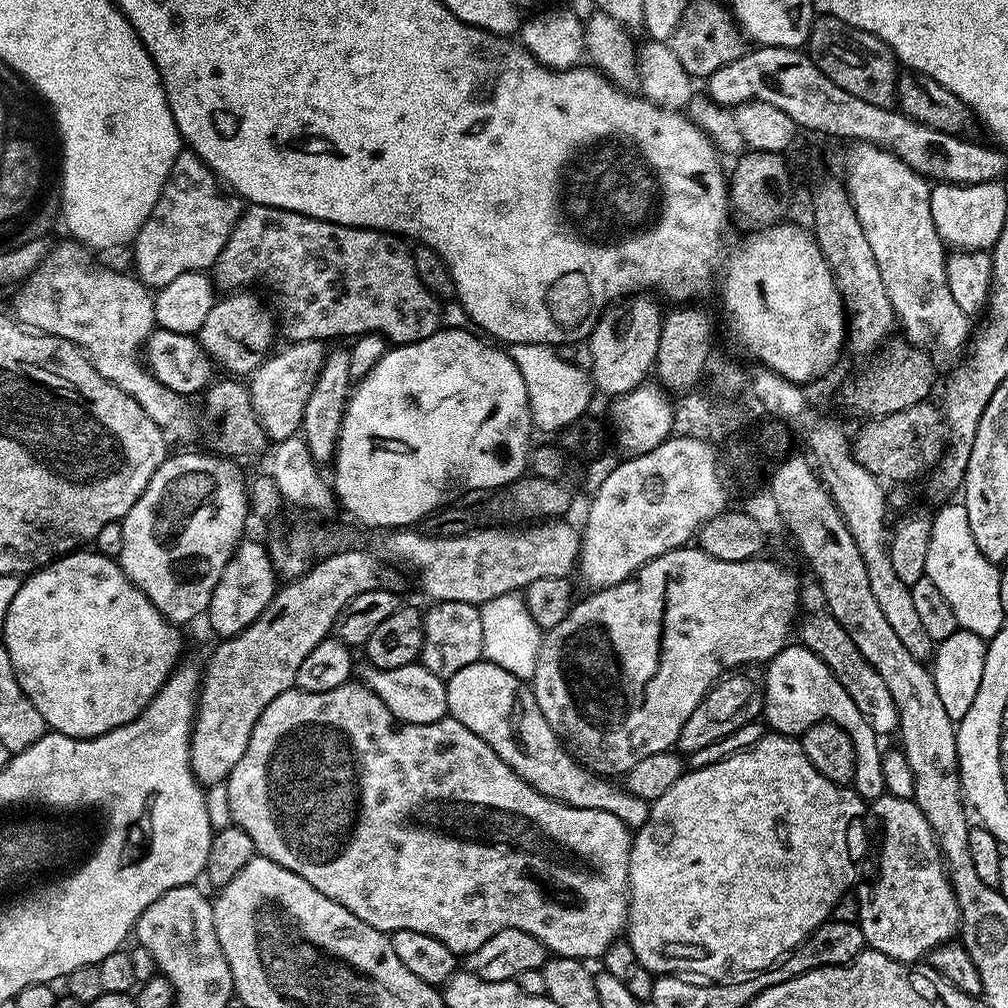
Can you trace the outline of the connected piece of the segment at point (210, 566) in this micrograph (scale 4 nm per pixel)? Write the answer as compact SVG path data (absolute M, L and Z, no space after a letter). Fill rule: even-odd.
M169 455L154 470L154 478L150 478L146 490L142 490L138 502L130 506L122 521L120 569L177 626L185 626L195 616L207 613L214 586L218 586L226 562L230 562L232 551L245 535L244 523L250 517L246 476L244 480L231 459L212 455Z

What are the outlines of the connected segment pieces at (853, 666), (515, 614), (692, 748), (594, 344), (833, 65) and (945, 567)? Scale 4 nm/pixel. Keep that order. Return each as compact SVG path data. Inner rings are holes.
M830 614L823 615L808 616L804 621L802 621L803 619L799 621L799 643L803 644L805 648L809 648L814 654L818 654L818 658L822 658L822 662L826 662L826 666L832 671L834 678L838 678L838 682L842 682L846 694L850 694L850 698L854 698L854 706L858 706L858 714L862 714L862 718L866 718L866 722L870 722L877 737L884 738L891 732L893 735L900 726L898 706L894 702L894 698L890 698L890 690L886 690L886 682L882 682L882 674L878 674L878 670L874 670L874 666L870 666L870 662L866 662L866 658L862 658L858 646L854 646L850 634L846 634L846 630L842 630L839 622Z
M520 592L502 594L479 605L479 609L482 618L483 659L502 666L502 670L510 670L510 674L514 674L519 680L531 681L532 675L538 670L542 629L538 622L534 622L523 595Z
M745 666L733 668L724 673L722 679L713 684L702 702L686 718L686 726L678 734L675 747L681 753L691 754L734 734L742 726L753 723L764 710L764 668L760 666Z
M633 294L609 304L592 328L591 337L586 344L592 352L590 379L608 398L634 390L645 383L653 371L664 321L662 311L660 312L652 296L655 295Z
M817 15L812 22L812 29L808 35L806 51L812 60L830 78L830 82L838 82L846 94L854 94L854 98L862 98L862 102L870 102L874 106L883 108L893 107L896 103L896 78L898 75L898 61L887 42L878 39L874 34L870 34L861 28L850 26L833 16Z
M963 502L941 504L944 505L932 516L930 551L926 553L924 575L930 578L930 582L934 582L934 586L938 586L938 591L946 597L946 602L950 602L960 628L987 642L1006 624L1000 593L1001 569L991 564L982 550L978 550L974 534L970 534L970 518L966 518L966 506Z

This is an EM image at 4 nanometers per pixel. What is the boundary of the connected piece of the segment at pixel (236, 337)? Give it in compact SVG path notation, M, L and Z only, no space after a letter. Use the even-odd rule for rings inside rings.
M232 290L221 295L216 304L206 314L198 339L204 352L217 365L225 368L225 373L236 378L244 378L252 373L262 361L267 360L273 351L272 339L278 336L278 324L264 309L264 304L252 290Z

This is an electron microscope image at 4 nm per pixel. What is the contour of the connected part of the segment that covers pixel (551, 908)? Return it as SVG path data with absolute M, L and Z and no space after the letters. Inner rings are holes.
M349 682L334 686L334 690L304 692L295 686L278 694L258 718L246 746L246 754L238 758L234 770L226 781L229 792L231 823L250 834L256 852L270 862L278 862L286 870L306 878L318 894L326 894L341 904L350 914L362 918L379 932L389 934L398 930L418 930L418 934L430 934L457 954L471 954L498 930L513 928L522 930L557 956L591 962L599 961L614 941L621 939L628 922L628 871L633 833L614 814L606 810L582 810L557 800L546 798L521 776L514 774L494 750L478 734L474 734L462 722L445 718L433 724L398 723L390 714L386 702L374 694L362 682Z

